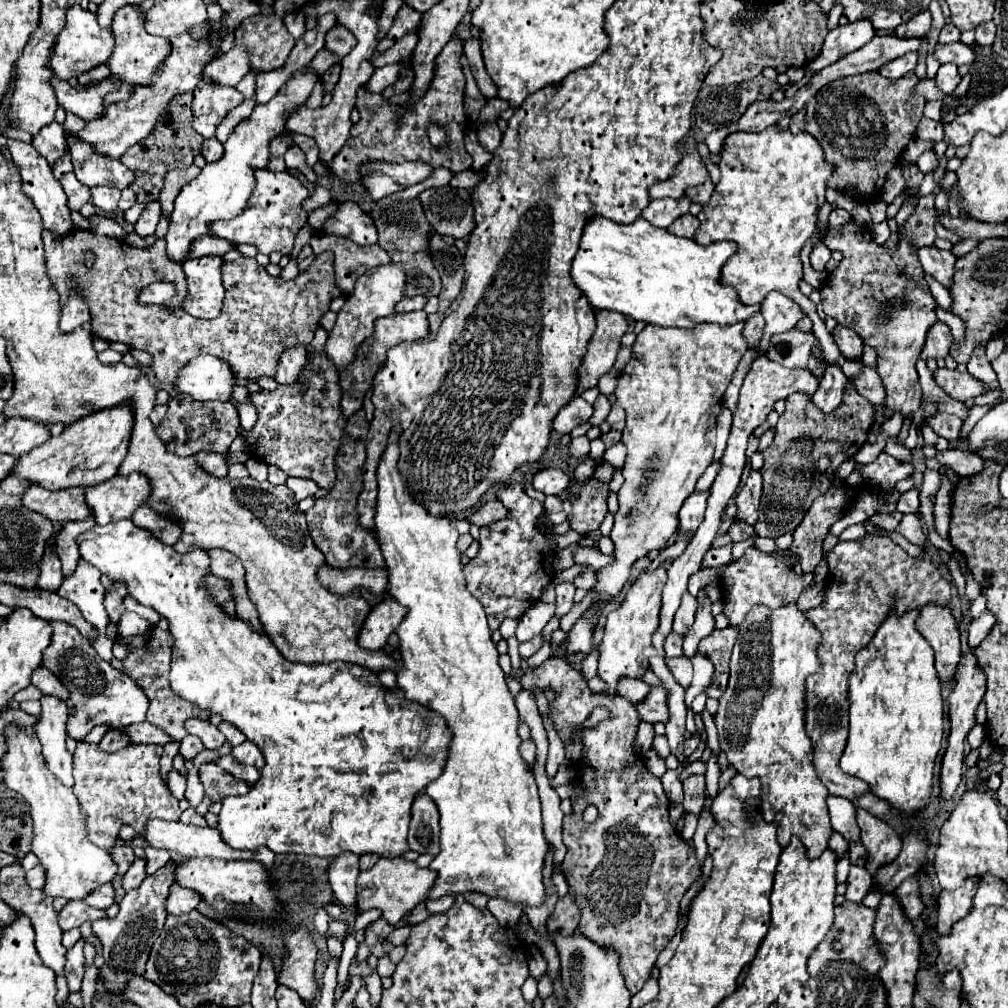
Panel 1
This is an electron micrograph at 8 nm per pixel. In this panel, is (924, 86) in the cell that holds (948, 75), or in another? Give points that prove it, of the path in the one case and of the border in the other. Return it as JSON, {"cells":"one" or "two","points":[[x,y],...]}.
{"cells":"two","points":[[936,78],[938,89],[941,89],[942,93],[945,93],[946,95]]}

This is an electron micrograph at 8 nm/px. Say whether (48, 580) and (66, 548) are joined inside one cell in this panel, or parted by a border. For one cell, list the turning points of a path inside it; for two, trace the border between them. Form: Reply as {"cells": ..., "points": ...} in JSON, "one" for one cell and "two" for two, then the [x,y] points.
{"cells":"two","points":[[56,537],[55,550],[62,564],[61,570],[64,574],[64,577]]}

